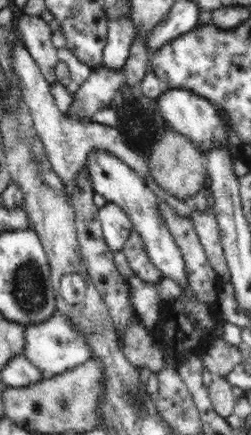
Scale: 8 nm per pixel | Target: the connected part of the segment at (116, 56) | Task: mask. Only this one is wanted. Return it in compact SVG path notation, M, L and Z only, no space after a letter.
M129 16L109 20L102 63L106 68L120 70L122 66L125 66L135 34L135 24L130 20Z

